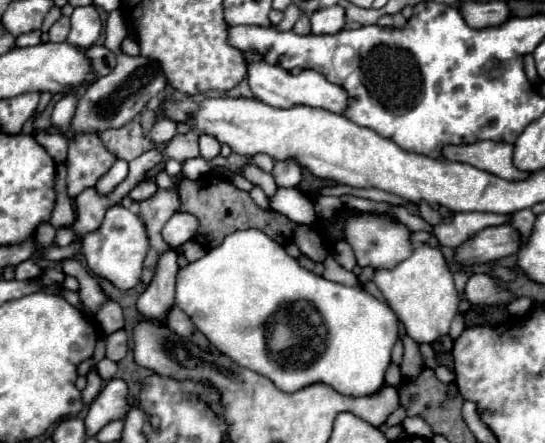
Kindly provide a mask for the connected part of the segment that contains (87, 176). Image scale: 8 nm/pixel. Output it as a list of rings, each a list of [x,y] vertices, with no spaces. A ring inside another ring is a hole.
[[[83,134],[69,140],[67,156],[67,194],[75,198],[89,186],[95,186],[117,158],[101,144],[97,134]]]

